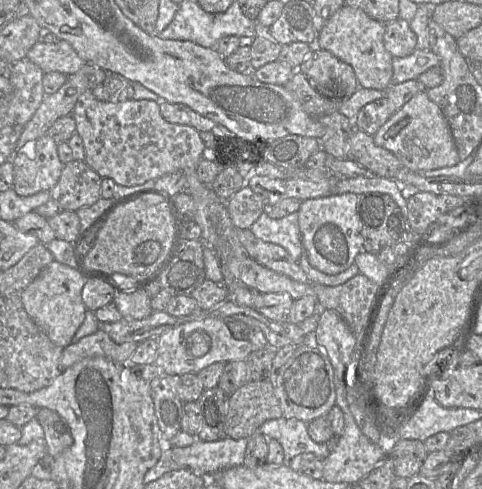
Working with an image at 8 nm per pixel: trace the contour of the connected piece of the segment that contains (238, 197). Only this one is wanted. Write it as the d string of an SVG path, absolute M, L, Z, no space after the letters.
M244 185L225 202L230 218L238 230L249 229L264 209L261 197L248 185Z

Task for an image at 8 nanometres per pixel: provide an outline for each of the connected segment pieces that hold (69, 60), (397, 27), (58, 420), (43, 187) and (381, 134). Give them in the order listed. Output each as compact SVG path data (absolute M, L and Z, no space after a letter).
M62 39L55 43L37 42L26 55L44 73L61 72L65 75L77 73L85 64L72 45Z
M397 18L386 25L383 44L393 57L406 57L416 49L417 36L409 22Z
M40 408L35 418L43 428L47 454L51 457L57 457L73 444L67 422L55 411Z
M45 134L16 149L11 162L12 189L17 195L30 196L50 191L56 185L64 166L58 157L57 145Z
M419 92L406 102L378 129L373 138L377 146L392 152L409 171L454 166L460 161L449 124L426 92Z

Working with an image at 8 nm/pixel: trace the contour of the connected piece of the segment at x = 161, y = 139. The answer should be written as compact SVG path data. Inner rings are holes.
M86 90L80 95L72 116L76 122L76 133L84 143L84 162L101 178L111 178L121 186L136 186L166 174L183 172L186 191L182 192L187 192L192 197L195 204L194 221L202 230L201 240L214 251L214 246L221 237L221 222L217 225L210 220L209 205L220 203L220 198L197 175L198 164L208 153L195 128L167 122L156 101L101 101L94 96L92 90Z

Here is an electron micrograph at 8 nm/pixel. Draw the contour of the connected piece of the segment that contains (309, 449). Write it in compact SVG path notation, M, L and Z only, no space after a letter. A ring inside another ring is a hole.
M285 417L268 420L263 423L257 432L263 434L268 439L277 440L283 447L284 464L302 453L313 453L320 459L324 459L329 455L328 443L314 442L307 431L308 424L304 421Z

